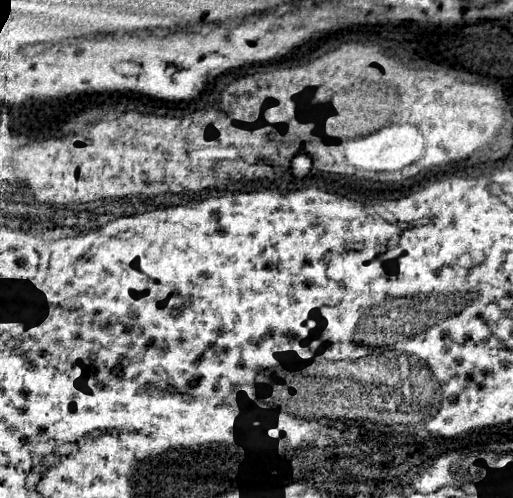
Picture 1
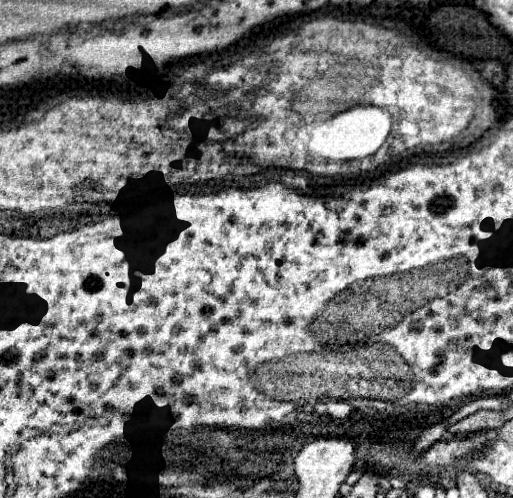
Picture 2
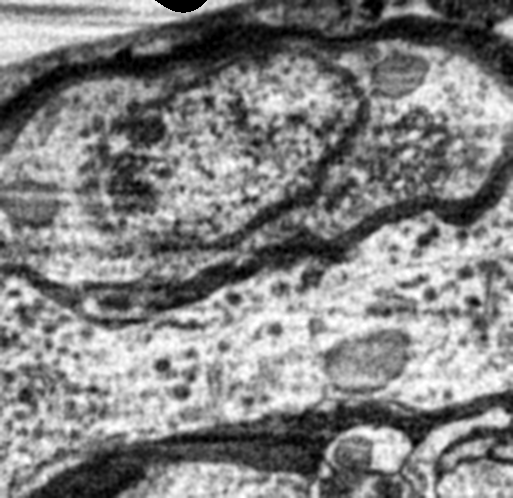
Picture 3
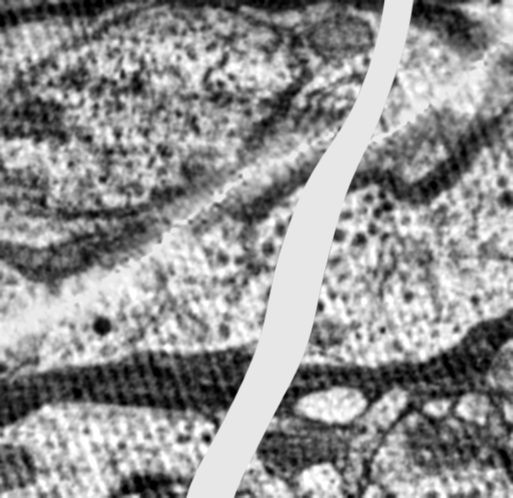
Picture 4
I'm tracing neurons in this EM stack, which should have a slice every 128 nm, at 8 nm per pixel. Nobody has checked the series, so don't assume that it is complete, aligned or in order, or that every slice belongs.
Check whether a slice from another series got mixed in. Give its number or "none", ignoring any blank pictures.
none

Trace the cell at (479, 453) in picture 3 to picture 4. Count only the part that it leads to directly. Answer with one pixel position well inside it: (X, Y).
(439, 407)

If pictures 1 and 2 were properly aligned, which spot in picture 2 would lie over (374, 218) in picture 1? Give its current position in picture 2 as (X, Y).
(346, 201)

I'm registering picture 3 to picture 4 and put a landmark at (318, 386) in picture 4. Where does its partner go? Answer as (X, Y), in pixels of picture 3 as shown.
(364, 423)

